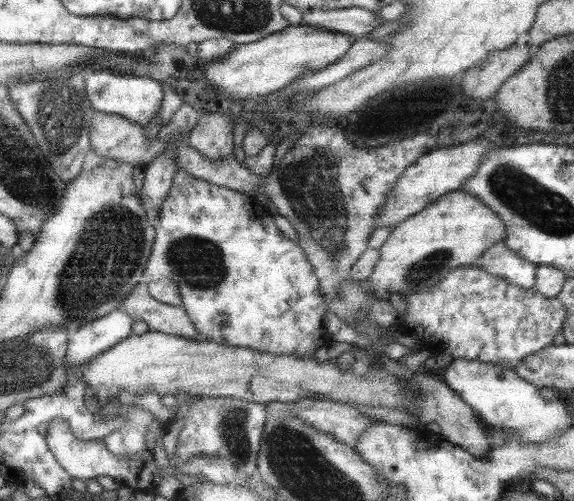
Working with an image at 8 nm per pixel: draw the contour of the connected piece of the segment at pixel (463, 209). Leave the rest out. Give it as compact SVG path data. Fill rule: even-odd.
M453 191L433 201L404 223L394 226L380 248L381 261L368 278L375 288L375 300L387 302L393 294L402 297L439 284L457 267L473 265L489 247L505 242L507 230L501 218L481 200L467 192Z

